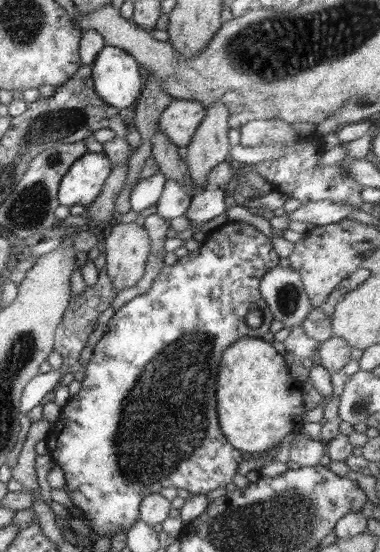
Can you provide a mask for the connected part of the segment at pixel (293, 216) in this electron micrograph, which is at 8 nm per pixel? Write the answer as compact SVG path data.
M330 200L310 202L288 214L289 221L311 222L314 225L322 226L327 224L340 223L340 220L350 217L353 212L360 209L346 204L337 204Z

